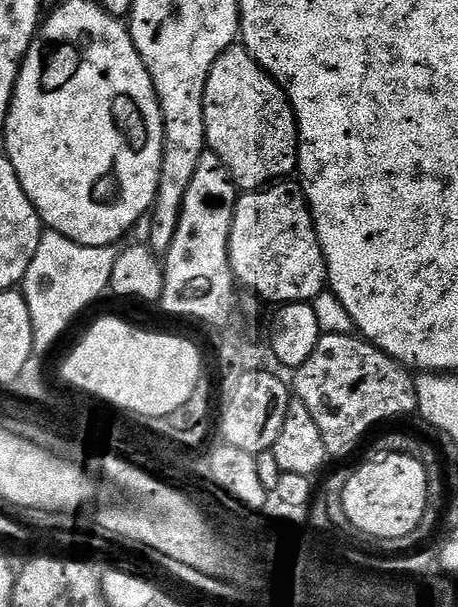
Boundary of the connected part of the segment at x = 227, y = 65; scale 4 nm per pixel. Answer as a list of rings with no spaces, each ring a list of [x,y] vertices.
[[[242,45],[227,47],[214,61],[204,94],[204,124],[207,150],[222,157],[241,192],[258,191],[297,170],[300,134],[296,132],[296,114],[286,93],[254,61]]]

